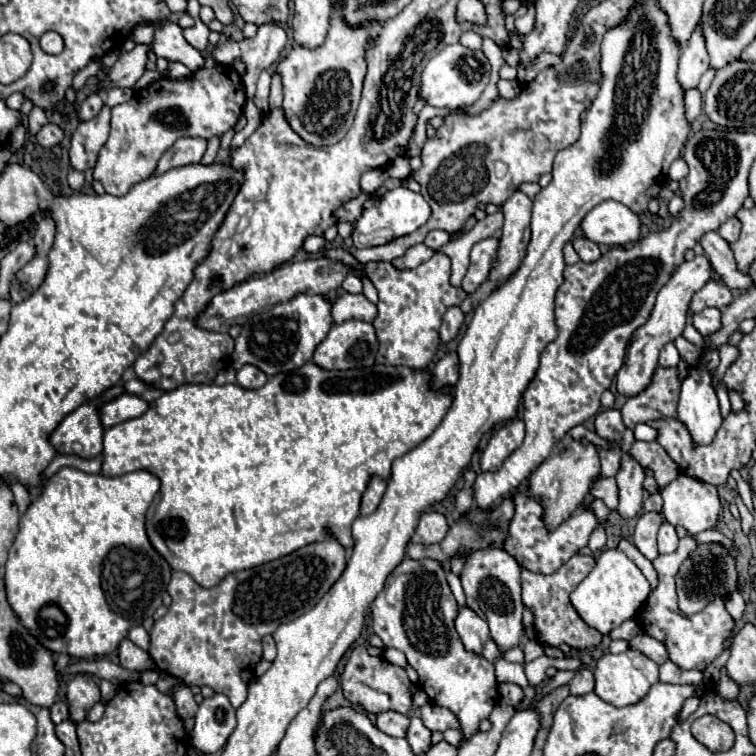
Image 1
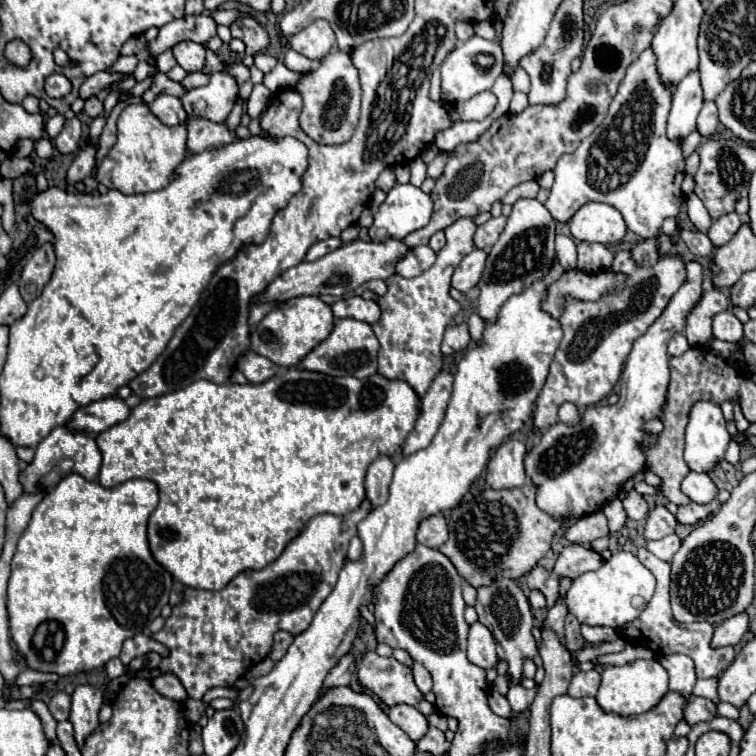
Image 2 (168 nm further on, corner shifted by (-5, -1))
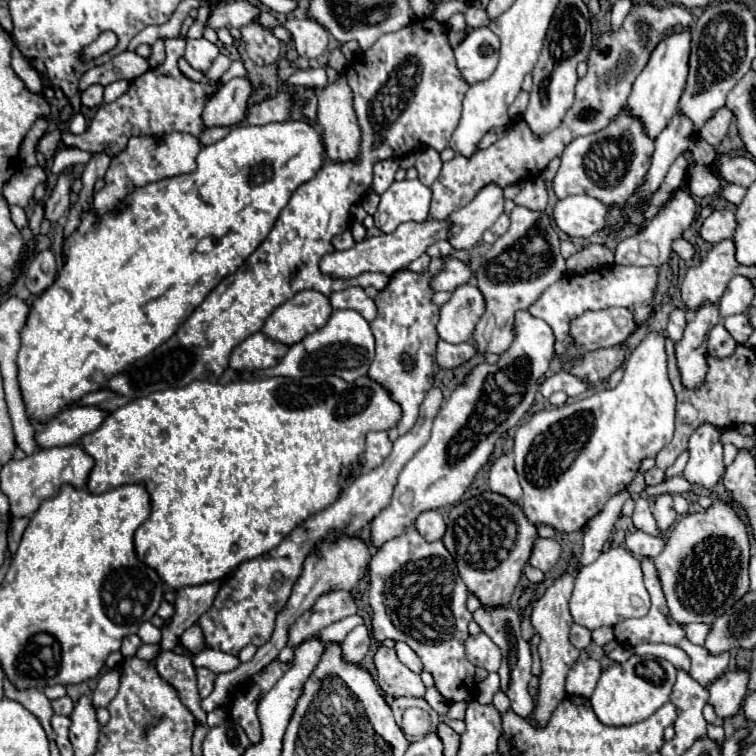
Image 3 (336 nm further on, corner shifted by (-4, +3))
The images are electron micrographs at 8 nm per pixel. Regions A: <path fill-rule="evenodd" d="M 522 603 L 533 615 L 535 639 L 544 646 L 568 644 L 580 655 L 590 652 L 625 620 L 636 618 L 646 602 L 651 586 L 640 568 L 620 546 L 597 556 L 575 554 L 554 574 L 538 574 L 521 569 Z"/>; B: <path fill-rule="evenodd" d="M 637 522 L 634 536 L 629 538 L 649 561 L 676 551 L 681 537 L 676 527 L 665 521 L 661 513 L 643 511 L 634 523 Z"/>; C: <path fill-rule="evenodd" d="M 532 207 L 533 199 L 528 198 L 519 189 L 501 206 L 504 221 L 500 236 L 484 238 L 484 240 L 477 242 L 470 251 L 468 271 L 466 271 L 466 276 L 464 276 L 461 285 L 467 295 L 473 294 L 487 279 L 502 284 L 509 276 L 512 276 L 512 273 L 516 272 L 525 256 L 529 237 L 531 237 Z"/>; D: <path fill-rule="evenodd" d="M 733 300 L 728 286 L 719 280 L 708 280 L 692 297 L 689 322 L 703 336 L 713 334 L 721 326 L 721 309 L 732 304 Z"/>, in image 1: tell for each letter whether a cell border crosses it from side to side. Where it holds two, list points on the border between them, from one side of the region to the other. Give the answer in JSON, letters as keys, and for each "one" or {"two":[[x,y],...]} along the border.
{"A":{"two":[[596,556],[593,567],[569,594],[569,599],[575,611],[604,637]]},"B":{"two":[[664,520],[659,525],[656,534],[656,547],[659,554]]},"C":{"two":[[499,236],[497,256],[491,265],[489,278]]},"D":{"two":[[720,309],[709,306],[690,314]]}}

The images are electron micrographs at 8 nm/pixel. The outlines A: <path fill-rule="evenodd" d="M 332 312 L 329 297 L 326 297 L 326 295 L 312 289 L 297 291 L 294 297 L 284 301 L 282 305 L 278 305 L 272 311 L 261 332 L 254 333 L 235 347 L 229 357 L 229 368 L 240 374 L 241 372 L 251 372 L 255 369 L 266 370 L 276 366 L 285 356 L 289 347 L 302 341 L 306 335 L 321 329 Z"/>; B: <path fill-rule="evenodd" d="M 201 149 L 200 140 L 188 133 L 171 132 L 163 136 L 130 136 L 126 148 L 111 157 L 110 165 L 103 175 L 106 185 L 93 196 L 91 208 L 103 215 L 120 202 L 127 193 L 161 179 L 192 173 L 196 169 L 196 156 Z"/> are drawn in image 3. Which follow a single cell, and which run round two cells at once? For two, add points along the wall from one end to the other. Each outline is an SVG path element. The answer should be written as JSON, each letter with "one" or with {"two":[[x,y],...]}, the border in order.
{"A":{"two":[[261,331],[265,336],[288,347]]},"B":"one"}

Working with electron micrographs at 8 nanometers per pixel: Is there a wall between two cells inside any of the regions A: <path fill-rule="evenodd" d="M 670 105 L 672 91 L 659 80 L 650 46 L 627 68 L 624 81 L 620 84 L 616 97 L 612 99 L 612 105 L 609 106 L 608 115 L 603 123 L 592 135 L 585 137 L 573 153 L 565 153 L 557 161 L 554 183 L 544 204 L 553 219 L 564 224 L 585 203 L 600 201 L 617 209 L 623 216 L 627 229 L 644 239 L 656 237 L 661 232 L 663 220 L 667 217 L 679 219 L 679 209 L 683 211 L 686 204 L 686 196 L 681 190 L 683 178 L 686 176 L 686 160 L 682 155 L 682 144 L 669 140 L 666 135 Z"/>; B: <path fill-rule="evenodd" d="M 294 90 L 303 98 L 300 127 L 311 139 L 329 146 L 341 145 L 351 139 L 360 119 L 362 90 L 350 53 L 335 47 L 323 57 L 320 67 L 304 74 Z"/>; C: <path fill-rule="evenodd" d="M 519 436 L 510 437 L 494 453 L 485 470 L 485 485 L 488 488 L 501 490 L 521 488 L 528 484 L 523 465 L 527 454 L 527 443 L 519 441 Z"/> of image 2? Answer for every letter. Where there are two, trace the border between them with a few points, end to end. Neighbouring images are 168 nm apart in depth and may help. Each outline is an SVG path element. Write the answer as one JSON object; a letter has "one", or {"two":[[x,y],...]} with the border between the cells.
{"A":"one","B":"one","C":"one"}

